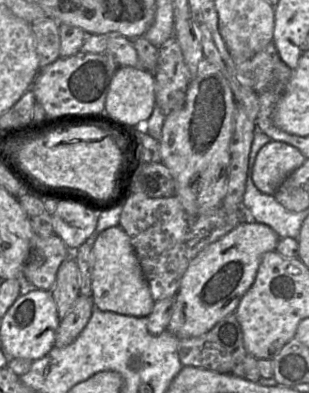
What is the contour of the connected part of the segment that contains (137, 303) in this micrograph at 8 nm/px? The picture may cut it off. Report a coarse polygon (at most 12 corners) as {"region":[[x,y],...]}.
{"region":[[127,233],[97,236],[94,308],[148,317],[155,301]]}

